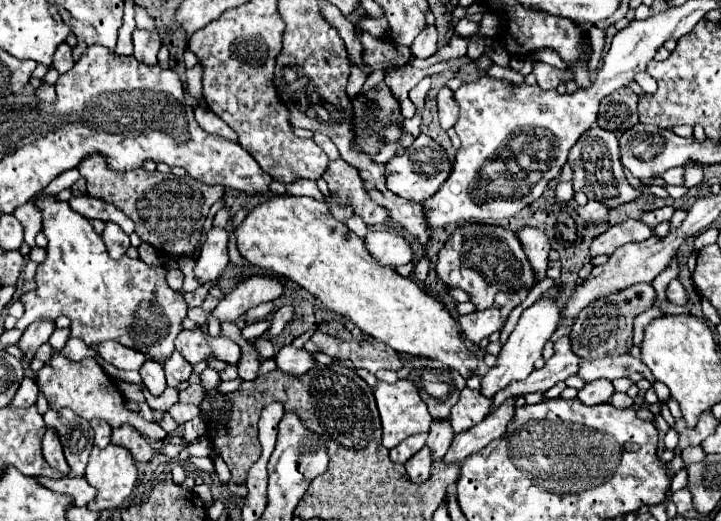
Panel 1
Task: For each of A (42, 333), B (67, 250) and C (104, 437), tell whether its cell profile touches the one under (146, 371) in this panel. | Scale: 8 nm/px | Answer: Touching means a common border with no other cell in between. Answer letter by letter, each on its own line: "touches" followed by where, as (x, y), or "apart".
A: apart
B: touches (156, 360)
C: apart

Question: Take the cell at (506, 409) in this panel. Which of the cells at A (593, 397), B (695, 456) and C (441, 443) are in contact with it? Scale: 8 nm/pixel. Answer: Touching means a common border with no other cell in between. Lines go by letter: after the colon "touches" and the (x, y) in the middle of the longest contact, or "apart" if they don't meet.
A: apart
B: apart
C: touches (448, 449)

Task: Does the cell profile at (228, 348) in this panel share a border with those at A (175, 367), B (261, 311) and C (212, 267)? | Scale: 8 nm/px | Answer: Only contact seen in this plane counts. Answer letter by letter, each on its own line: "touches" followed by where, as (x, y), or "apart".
A: touches (184, 357)
B: apart
C: apart

